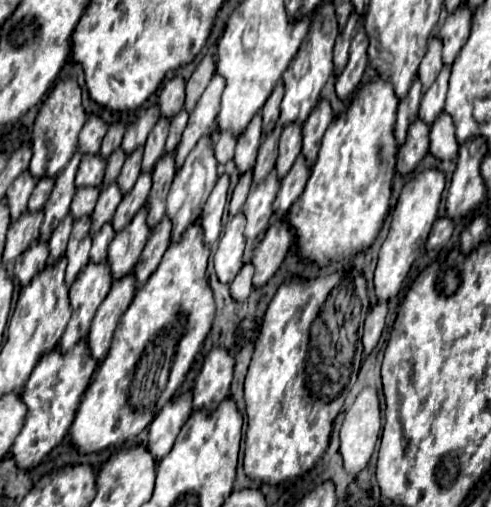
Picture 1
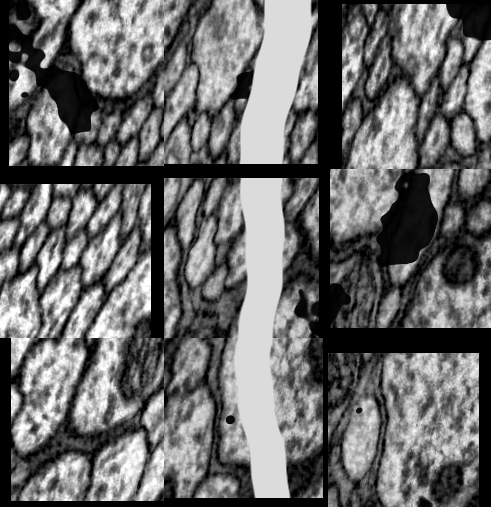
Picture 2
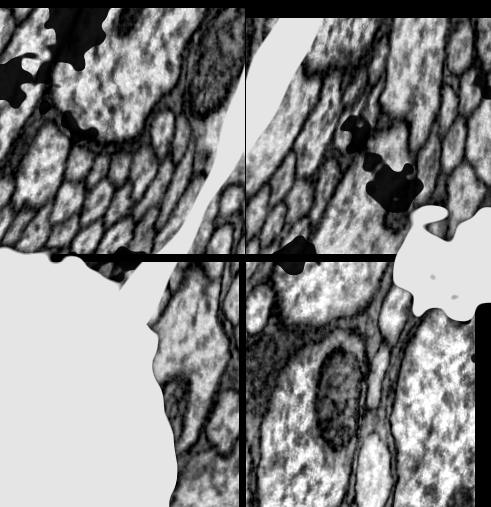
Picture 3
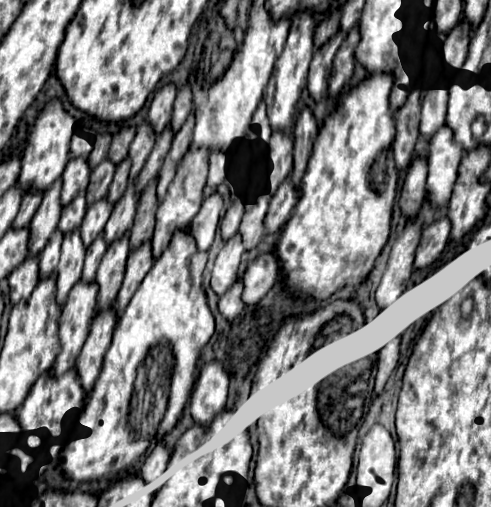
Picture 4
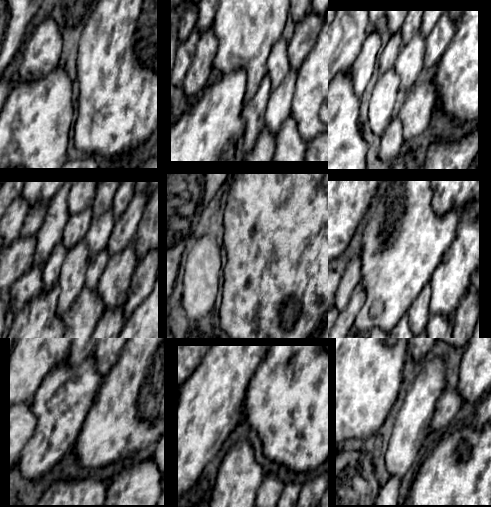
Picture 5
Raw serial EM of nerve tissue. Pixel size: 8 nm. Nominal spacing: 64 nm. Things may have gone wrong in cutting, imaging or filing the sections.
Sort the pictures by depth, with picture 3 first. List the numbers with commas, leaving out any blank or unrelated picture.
3, 4, 5, 1, 2

